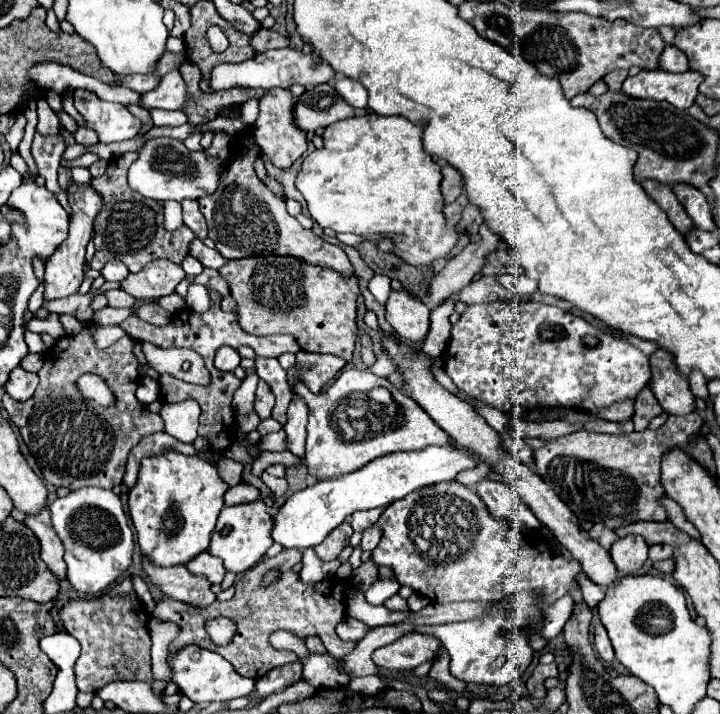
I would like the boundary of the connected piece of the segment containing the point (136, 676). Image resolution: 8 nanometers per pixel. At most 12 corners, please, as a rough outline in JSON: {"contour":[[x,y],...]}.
{"contour":[[124,577],[94,599],[58,609],[80,641],[80,691],[144,681],[150,613]]}

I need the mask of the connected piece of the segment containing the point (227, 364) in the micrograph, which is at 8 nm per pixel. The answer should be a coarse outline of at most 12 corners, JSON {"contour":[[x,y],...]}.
{"contour":[[220,349],[214,365],[220,371],[234,371],[240,355],[232,349]]}

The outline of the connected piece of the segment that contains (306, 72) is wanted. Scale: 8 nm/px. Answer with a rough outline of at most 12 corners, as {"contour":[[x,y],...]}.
{"contour":[[264,51],[216,65],[208,93],[312,87],[334,77],[316,53]]}

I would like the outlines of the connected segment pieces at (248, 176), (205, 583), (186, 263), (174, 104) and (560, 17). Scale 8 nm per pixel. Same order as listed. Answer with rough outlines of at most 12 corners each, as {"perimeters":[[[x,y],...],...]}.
{"perimeters":[[[238,145],[200,199],[226,259],[272,253],[352,275],[346,253],[304,229]],[[184,565],[144,569],[164,597],[208,607],[216,601],[206,577]],[[190,255],[182,261],[188,277],[202,273],[202,263]],[[180,67],[142,95],[144,109],[184,109],[192,95]],[[464,1],[488,41],[560,81],[658,69],[658,29],[586,13]]]}

